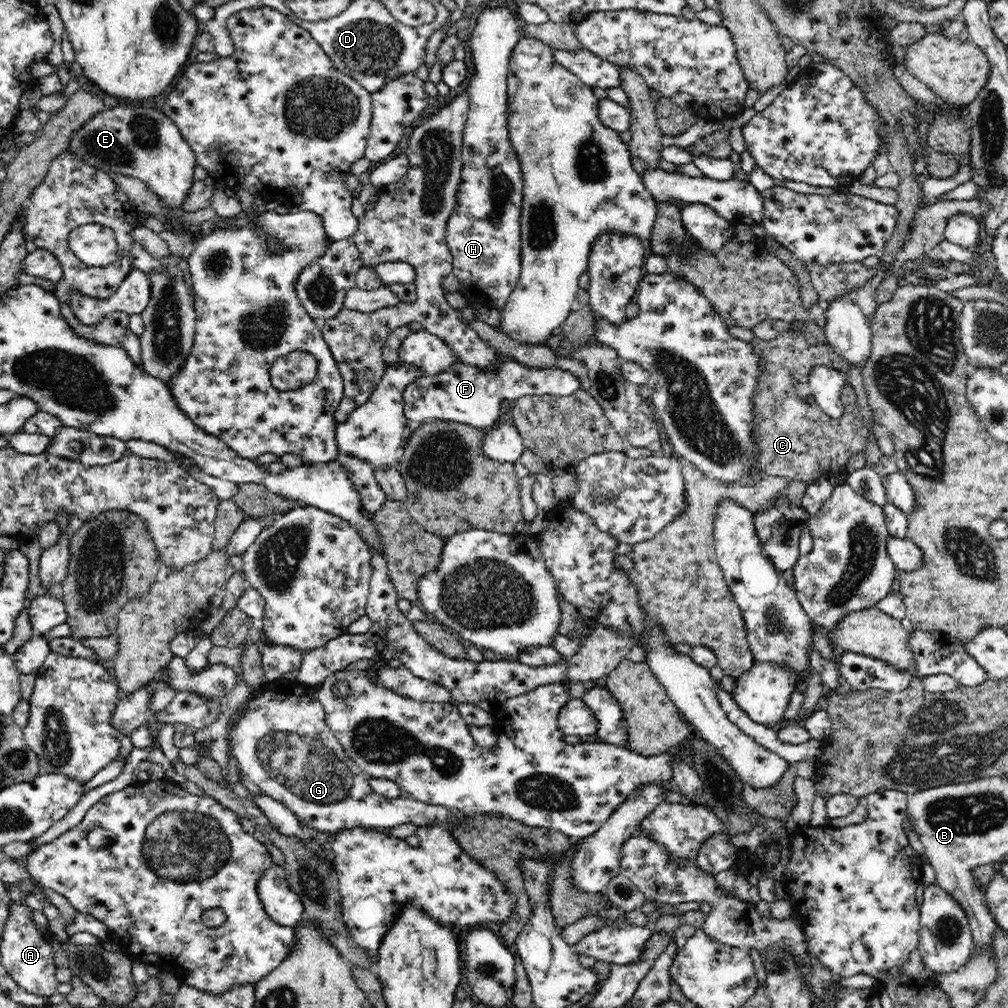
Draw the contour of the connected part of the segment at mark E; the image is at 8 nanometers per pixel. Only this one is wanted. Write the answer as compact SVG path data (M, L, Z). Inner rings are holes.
M147 104L108 105L104 112L96 114L81 127L72 134L72 140L67 148L68 152L73 152L82 159L82 162L98 167L98 170L104 170L109 175L124 174L138 178L150 187L163 206L167 206L167 210L182 210L182 204L194 182L197 158L188 142L182 137L180 130L174 125L174 121L168 119L162 110L148 108Z

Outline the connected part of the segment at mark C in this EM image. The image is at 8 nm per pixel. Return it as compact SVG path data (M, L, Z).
M792 328L782 331L774 340L765 341L754 337L750 343L754 350L758 350L758 354L762 354L762 358L766 358L766 374L762 374L762 382L757 382L758 398L754 398L753 404L753 414L758 414L758 426L753 426L753 431L754 434L758 434L758 446L762 446L762 454L757 454L757 470L762 470L761 474L764 477L783 476L789 481L803 480L808 484L820 477L842 474L846 462L865 447L868 429L863 426L863 416L857 403L857 396L851 384L847 384L847 380L843 388L845 405L843 416L832 418L817 405L810 393L809 374L818 365L826 365L846 373L847 378L850 368L848 361L838 355L829 344L808 345L802 333Z

